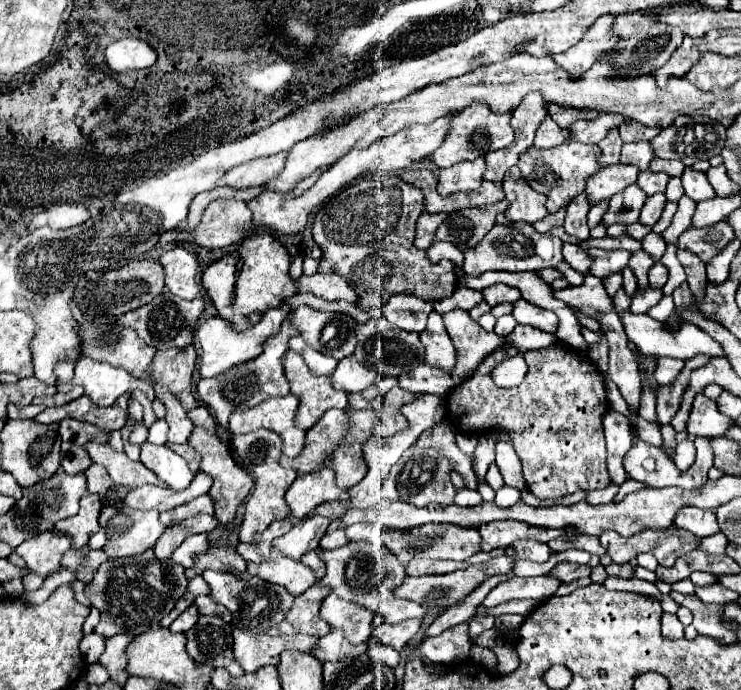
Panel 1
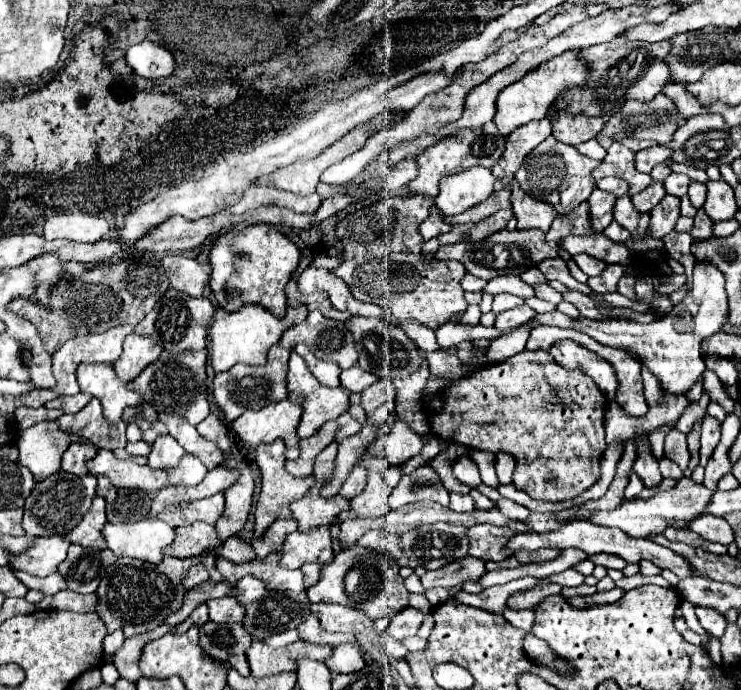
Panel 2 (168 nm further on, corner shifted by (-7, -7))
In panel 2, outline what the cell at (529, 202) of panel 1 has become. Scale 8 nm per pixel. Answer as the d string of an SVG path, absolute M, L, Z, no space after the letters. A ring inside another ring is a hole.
M512 182L512 210L514 216L518 218L518 228L528 230L528 228L538 228L542 232L548 232L552 220L556 218L556 210L552 204L546 204L542 200L536 200L520 188L518 182Z

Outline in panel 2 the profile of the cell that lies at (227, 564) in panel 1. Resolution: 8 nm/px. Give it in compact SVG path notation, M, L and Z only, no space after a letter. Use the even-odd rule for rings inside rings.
M196 564L196 566L192 566L188 570L188 574L184 578L184 590L192 590L196 584L200 584L204 580L208 580L208 572L206 572L206 568L202 564Z

